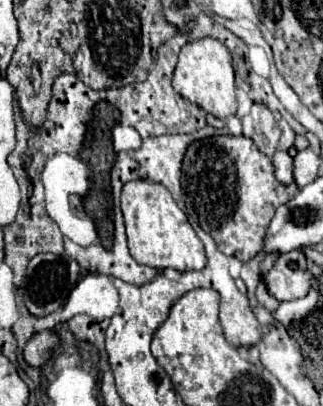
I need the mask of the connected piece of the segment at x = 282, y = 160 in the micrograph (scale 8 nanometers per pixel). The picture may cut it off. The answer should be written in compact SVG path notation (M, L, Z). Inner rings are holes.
M281 149L275 151L275 155L273 155L273 167L275 167L275 177L281 183L287 185L289 181L293 181L293 175L291 175L291 171L293 171L293 159L291 159L291 155L287 151L281 151Z

